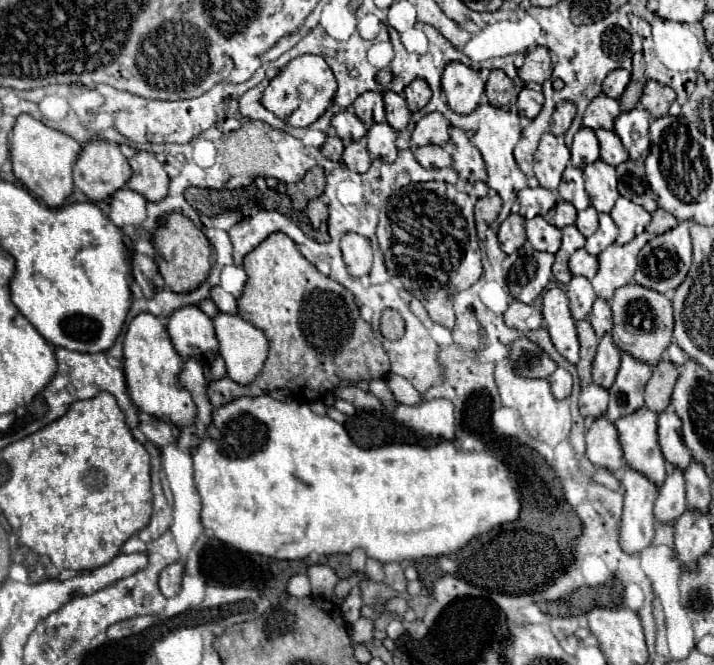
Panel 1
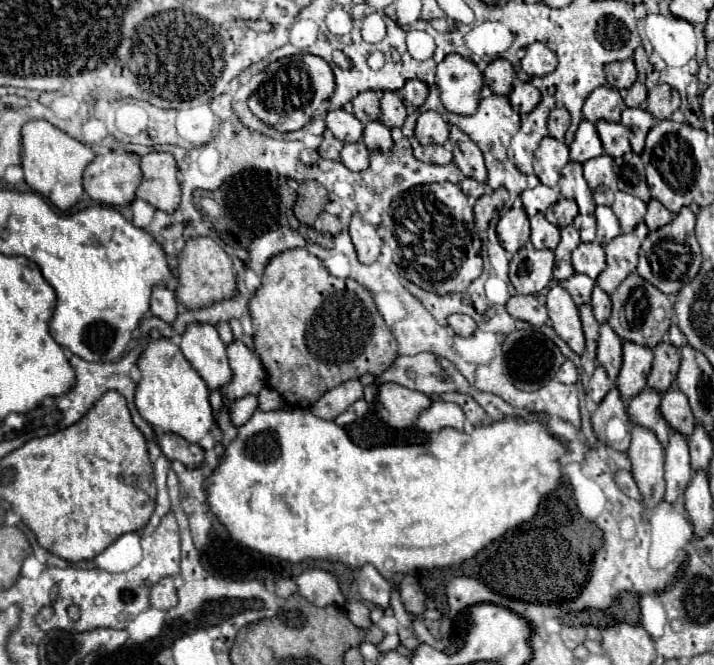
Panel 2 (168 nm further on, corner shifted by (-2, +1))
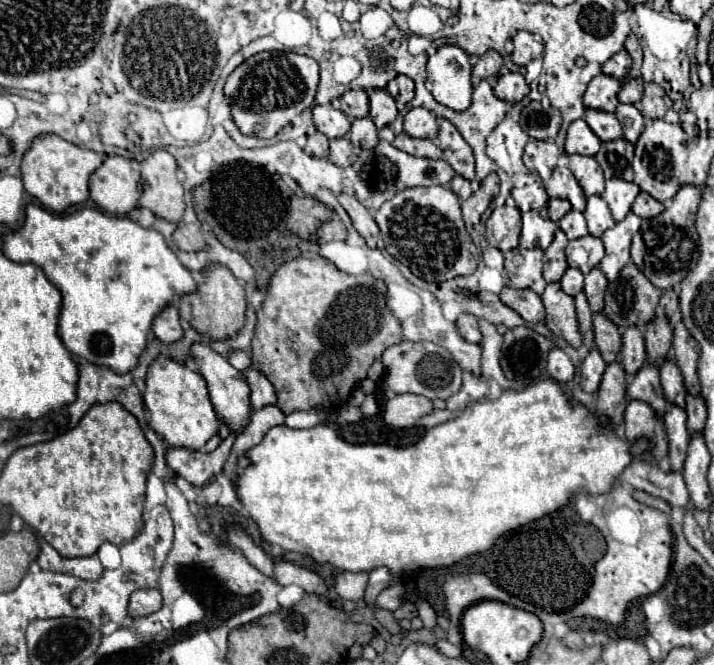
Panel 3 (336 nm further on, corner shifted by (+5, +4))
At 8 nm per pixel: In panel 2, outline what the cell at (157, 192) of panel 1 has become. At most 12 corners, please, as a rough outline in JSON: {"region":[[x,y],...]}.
{"region":[[152,151],[140,159],[136,197],[172,213],[180,203],[174,157]]}

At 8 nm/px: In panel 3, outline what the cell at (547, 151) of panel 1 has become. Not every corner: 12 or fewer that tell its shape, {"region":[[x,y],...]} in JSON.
{"region":[[529,140],[523,162],[541,182],[549,180],[559,148]]}

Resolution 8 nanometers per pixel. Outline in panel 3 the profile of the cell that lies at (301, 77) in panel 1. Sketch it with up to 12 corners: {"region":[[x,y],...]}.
{"region":[[259,52],[227,78],[241,134],[273,138],[313,104],[319,66]]}

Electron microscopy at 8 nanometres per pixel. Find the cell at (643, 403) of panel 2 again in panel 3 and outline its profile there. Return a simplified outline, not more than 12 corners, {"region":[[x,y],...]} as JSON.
{"region":[[645,362],[627,396],[645,400],[659,416],[667,408],[659,368]]}

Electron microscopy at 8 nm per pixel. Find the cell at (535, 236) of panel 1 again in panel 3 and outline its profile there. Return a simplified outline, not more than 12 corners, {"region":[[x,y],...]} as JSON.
{"region":[[525,212],[519,246],[541,248],[551,244],[559,226]]}

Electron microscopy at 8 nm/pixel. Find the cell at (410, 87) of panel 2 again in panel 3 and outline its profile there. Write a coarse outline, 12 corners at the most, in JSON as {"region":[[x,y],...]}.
{"region":[[407,76],[387,84],[387,92],[399,106],[415,96],[415,84]]}

